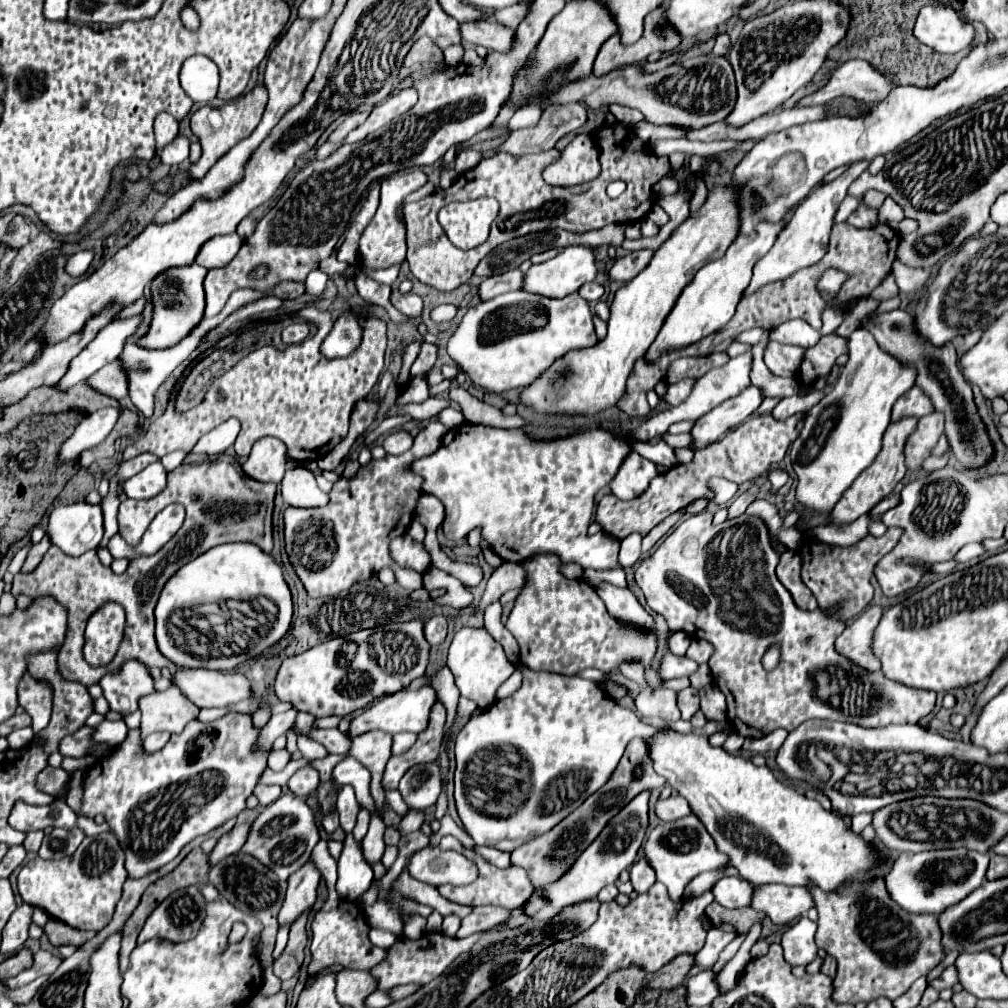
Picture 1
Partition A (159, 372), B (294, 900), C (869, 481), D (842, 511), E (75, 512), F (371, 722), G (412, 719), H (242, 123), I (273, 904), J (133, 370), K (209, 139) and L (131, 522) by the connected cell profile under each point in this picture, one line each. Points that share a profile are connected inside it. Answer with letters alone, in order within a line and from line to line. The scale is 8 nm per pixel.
A J
B
C D
E
F G
H K
I
L

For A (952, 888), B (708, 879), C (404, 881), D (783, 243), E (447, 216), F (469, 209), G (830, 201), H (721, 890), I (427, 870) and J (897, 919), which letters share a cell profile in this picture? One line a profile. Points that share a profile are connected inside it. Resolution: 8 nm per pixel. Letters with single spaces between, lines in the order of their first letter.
A
B
C
D G
E F
H
I
J

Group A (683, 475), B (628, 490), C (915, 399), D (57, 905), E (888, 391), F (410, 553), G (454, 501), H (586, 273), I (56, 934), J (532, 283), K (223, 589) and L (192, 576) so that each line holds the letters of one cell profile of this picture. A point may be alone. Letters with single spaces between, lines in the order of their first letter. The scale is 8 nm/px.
A
B
C
D
E
F
G
H J
I
K L

